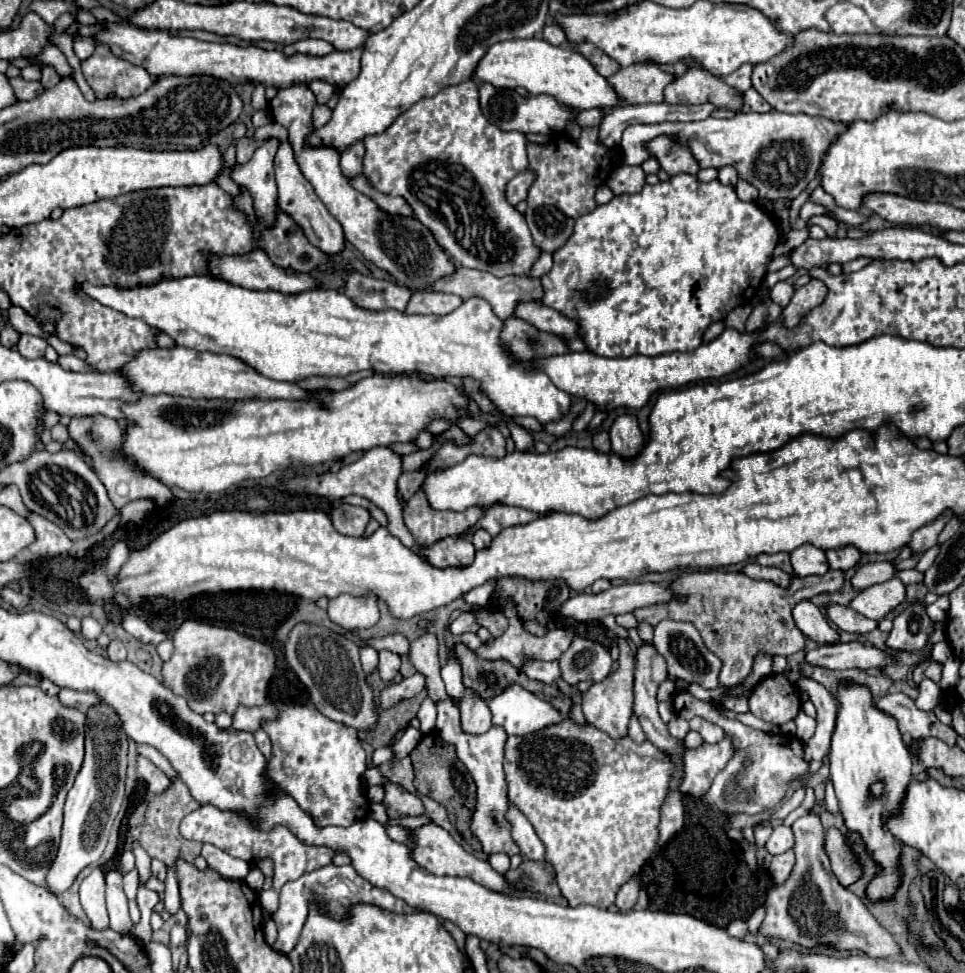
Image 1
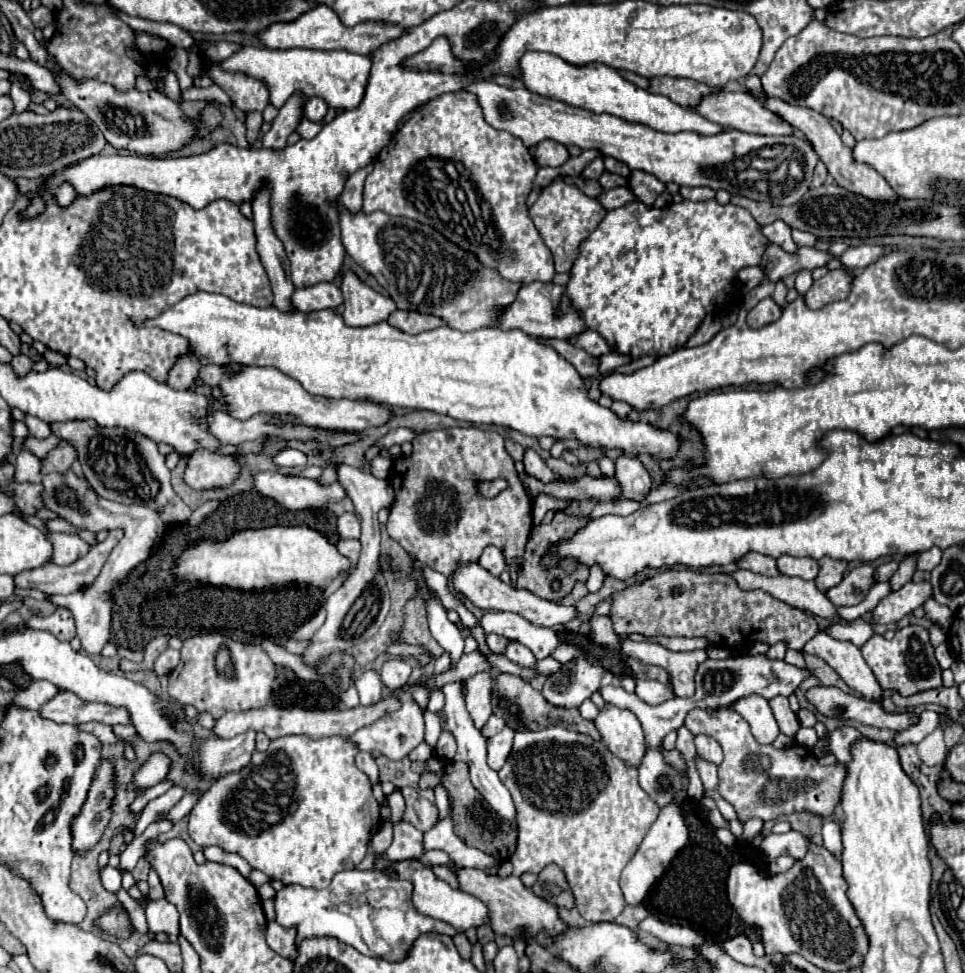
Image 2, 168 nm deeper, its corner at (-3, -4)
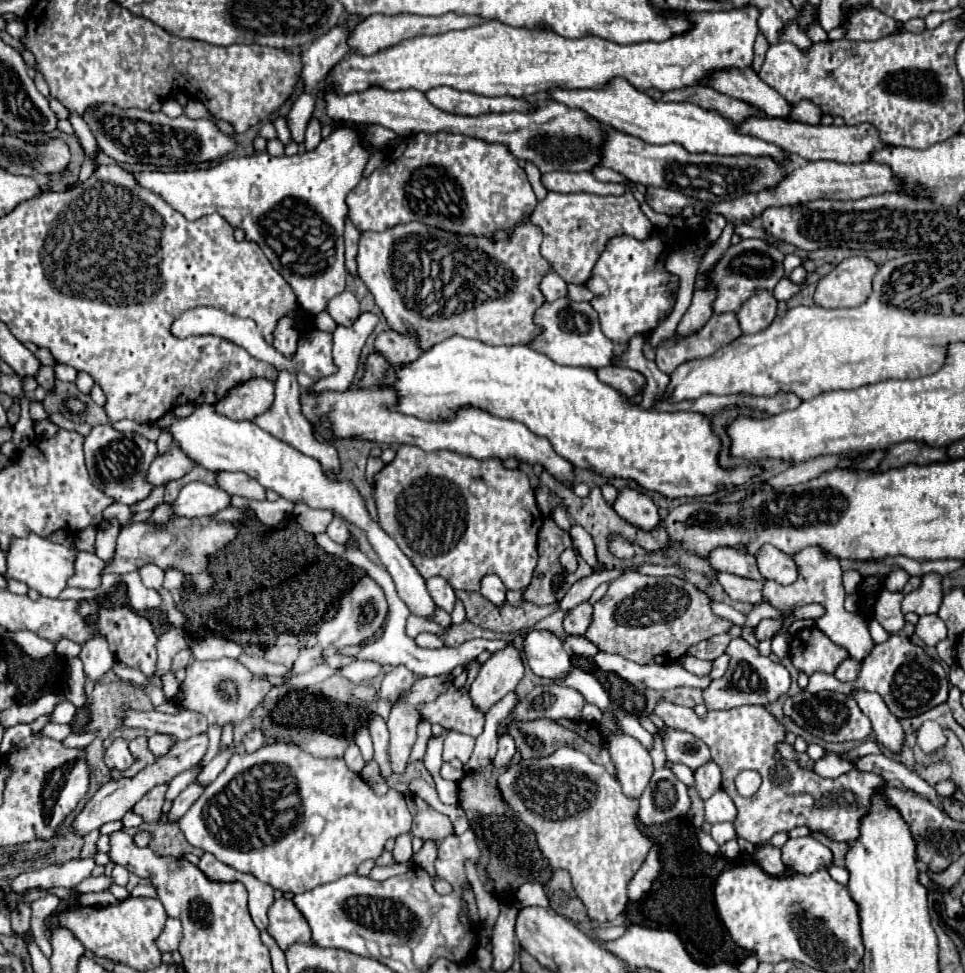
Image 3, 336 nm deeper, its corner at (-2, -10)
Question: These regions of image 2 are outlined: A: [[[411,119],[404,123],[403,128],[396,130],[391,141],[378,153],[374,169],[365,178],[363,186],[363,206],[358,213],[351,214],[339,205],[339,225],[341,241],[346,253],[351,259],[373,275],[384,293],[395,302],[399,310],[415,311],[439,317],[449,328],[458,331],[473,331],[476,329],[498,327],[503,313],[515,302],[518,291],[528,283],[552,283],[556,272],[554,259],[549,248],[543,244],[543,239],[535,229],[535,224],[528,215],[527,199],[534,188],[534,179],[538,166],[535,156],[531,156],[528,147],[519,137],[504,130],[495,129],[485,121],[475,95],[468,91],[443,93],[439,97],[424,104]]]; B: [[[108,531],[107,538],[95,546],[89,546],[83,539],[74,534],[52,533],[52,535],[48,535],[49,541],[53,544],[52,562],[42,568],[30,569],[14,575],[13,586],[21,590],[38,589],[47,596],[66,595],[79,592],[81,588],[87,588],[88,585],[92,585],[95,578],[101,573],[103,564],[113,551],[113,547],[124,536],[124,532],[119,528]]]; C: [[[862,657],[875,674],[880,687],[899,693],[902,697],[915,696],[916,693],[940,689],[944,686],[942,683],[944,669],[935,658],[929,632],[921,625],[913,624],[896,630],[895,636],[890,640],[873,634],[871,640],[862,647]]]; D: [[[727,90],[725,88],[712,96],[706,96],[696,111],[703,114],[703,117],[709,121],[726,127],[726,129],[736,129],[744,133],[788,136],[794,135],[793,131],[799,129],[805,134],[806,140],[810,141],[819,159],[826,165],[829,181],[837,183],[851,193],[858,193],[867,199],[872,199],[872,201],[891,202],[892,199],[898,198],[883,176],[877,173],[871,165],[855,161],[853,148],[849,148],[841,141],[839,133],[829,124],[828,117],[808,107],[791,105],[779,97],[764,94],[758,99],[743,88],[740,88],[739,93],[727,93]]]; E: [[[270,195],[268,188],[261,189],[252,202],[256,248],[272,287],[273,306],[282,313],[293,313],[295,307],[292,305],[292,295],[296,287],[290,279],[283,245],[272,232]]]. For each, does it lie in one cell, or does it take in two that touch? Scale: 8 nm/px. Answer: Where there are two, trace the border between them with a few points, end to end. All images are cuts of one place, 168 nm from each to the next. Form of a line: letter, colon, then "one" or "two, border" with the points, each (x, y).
A: two, border (362, 210), (367, 213), (382, 210), (394, 216), (429, 223), (506, 280), (524, 283)
B: two, border (91, 546), (83, 556), (69, 564), (59, 565), (51, 562)
C: one
D: two, border (759, 100), (764, 106), (789, 122), (794, 129)
E: one

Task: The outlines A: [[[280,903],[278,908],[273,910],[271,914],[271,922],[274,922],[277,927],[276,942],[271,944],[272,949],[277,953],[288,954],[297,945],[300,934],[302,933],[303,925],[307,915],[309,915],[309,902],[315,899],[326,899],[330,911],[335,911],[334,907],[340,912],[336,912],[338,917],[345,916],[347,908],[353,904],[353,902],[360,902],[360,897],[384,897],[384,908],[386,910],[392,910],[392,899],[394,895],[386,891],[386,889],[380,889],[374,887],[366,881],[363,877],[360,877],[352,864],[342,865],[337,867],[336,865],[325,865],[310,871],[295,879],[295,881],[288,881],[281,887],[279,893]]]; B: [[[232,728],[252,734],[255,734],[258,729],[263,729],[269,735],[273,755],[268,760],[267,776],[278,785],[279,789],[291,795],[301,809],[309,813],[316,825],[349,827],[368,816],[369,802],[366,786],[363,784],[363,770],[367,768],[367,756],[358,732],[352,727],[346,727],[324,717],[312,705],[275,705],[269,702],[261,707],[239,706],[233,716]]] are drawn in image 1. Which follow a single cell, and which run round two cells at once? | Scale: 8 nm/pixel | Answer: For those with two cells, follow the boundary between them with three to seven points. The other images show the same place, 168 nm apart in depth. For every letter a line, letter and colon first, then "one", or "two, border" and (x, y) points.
A: one
B: two, border (276, 705), (275, 715), (268, 719), (264, 718), (260, 722), (261, 728)

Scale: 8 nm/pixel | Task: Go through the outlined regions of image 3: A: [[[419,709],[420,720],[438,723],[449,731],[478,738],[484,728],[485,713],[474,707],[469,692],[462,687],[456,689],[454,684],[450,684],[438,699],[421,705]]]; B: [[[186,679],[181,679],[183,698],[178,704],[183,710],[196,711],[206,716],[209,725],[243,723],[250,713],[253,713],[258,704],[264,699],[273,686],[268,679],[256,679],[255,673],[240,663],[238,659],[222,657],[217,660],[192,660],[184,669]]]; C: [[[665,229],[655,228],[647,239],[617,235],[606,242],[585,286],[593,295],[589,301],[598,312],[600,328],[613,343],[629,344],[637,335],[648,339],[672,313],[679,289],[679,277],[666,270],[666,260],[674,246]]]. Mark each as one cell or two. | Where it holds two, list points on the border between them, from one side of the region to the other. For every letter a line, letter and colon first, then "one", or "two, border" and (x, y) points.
A: one
B: one
C: one

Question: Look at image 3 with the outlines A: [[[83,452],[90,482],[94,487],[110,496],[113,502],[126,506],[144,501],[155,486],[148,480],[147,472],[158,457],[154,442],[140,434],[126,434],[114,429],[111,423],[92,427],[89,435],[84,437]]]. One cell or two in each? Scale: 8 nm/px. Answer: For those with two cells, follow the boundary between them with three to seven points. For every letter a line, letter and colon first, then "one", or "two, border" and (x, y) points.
A: one

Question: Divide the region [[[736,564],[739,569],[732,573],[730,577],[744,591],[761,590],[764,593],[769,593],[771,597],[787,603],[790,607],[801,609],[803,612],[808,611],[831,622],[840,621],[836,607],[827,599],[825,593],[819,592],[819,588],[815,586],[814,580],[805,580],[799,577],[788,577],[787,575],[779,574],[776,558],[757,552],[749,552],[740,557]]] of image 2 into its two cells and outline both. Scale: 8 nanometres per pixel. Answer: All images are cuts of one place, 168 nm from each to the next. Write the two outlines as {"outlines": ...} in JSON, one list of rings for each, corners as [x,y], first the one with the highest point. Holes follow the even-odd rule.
{"outlines":[[[[746,553],[746,555],[737,560],[736,564],[739,569],[751,571],[759,575],[768,575],[771,577],[779,575],[776,558],[768,557],[768,555],[761,553]]],[[[737,569],[730,577],[744,591],[761,590],[790,607],[808,611],[831,622],[840,621],[836,607],[827,599],[825,593],[819,592],[814,580],[782,574],[771,577],[743,569]]]]}

